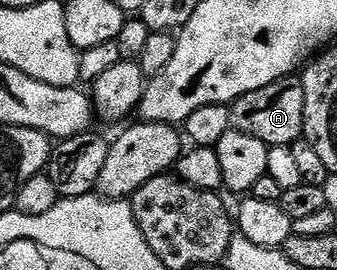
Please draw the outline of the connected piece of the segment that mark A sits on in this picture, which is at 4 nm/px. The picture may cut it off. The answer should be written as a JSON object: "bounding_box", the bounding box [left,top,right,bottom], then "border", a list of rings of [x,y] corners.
{"bounding_box":[228,74,305,148],"border":[[[296,74],[271,81],[271,85],[263,85],[263,89],[251,89],[251,93],[243,93],[243,97],[234,99],[228,108],[232,130],[247,133],[247,137],[259,137],[259,141],[270,148],[291,147],[301,141],[305,134],[303,81]]]}

